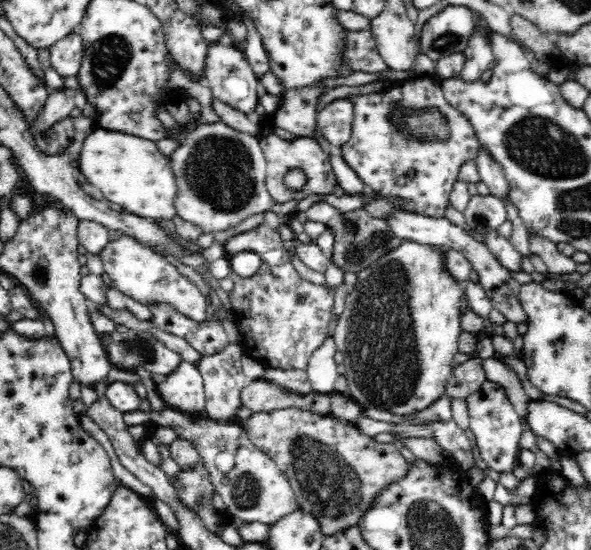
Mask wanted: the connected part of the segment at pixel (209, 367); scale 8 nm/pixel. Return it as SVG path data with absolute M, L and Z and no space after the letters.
M227 346L219 354L201 355L194 362L195 368L200 372L204 380L204 393L206 394L206 404L204 414L212 418L218 418L223 422L237 422L237 409L242 405L240 392L249 379L241 368L241 350L239 346Z

